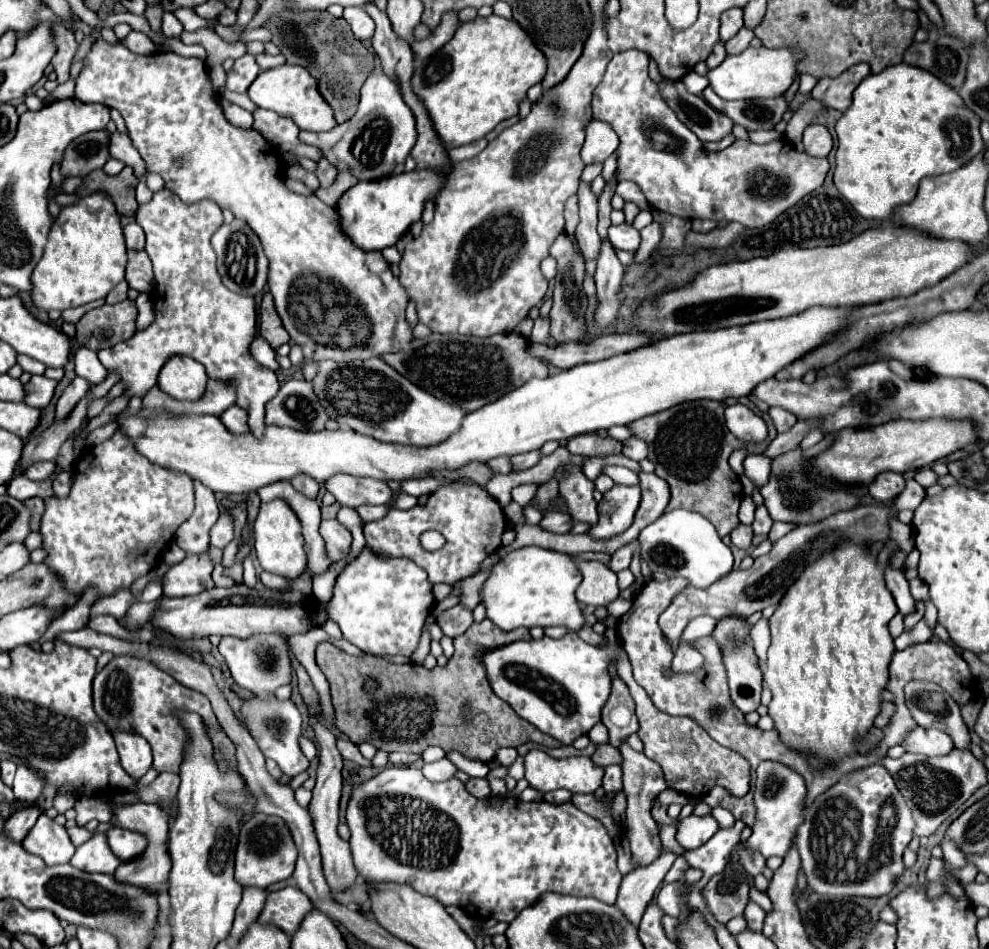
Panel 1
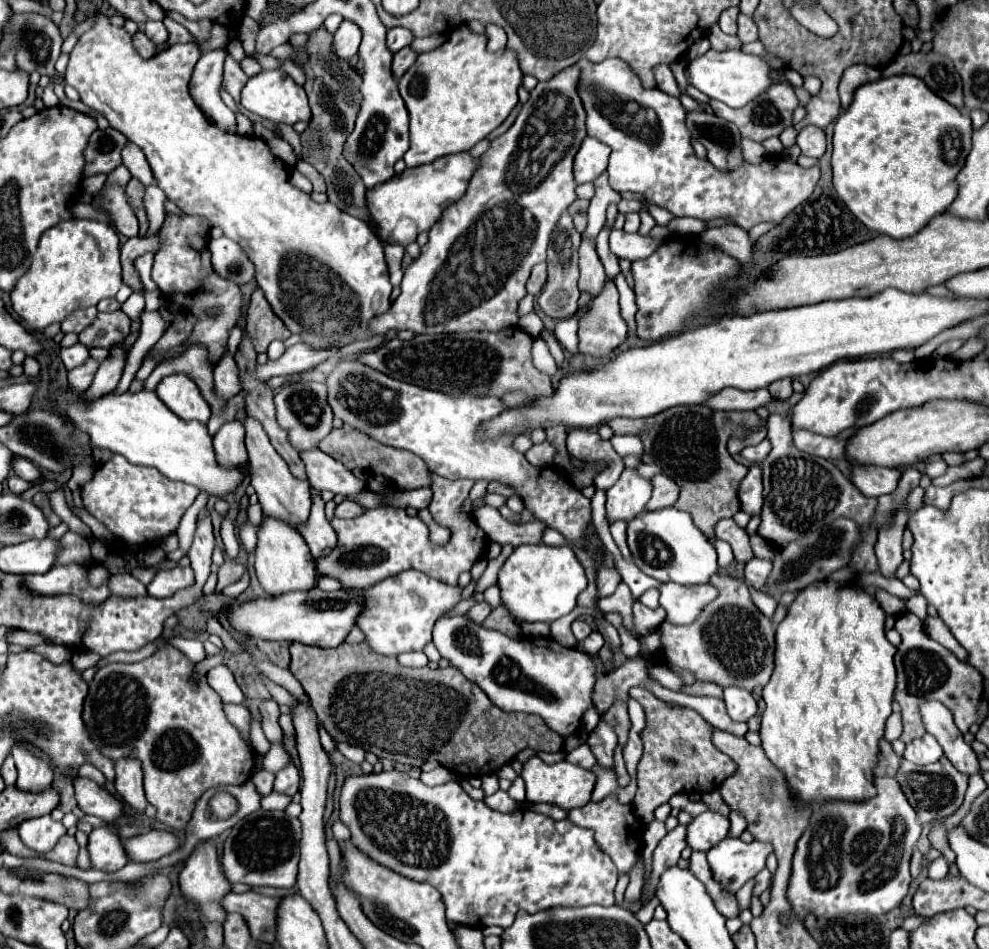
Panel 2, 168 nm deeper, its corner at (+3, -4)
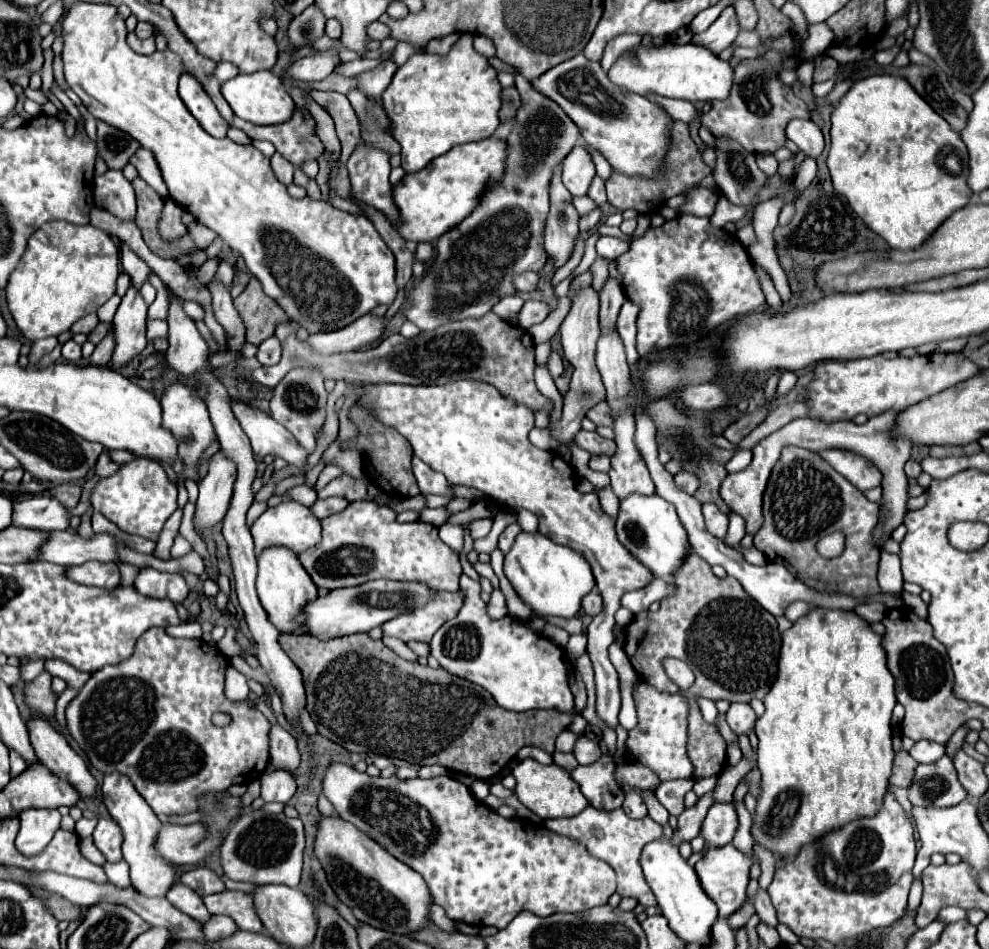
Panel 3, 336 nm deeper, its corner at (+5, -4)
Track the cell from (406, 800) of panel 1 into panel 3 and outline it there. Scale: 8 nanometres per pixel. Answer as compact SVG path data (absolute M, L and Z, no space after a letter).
M333 763L327 769L325 779L323 779L323 795L333 803L333 807L337 809L341 819L353 823L359 831L363 831L373 841L377 841L381 847L385 847L385 851L389 851L389 855L393 855L395 859L403 861L413 871L417 871L425 879L429 891L433 895L433 901L437 905L441 905L445 909L447 917L453 919L453 921L463 921L463 923L469 923L469 925L493 925L497 929L505 929L511 923L511 919L521 911L531 911L539 917L547 917L547 915L553 915L553 913L579 913L579 911L585 911L585 909L591 909L591 907L597 907L597 905L605 905L609 901L609 897L615 893L615 887L617 887L617 877L615 877L613 867L609 867L609 863L605 863L601 859L593 859L593 855L589 855L585 851L583 843L577 843L575 839L565 839L565 835L557 835L555 831L549 831L547 827L529 823L525 819L505 819L505 817L501 817L499 813L495 813L487 805L479 803L471 795L469 787L463 785L461 781L457 781L451 775L433 777L433 779L419 779L419 777L417 779L399 779L399 777L385 779L385 777L369 777L367 773L359 773L353 767L343 765L343 763Z

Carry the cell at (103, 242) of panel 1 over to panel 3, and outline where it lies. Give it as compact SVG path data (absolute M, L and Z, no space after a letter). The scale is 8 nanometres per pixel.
M51 221L31 235L27 251L21 257L21 265L11 273L7 283L7 305L17 327L27 339L37 341L41 337L61 335L63 331L69 331L69 327L79 317L97 311L97 307L101 307L107 299L115 295L117 275L119 249L105 231L93 225L69 225L63 221Z

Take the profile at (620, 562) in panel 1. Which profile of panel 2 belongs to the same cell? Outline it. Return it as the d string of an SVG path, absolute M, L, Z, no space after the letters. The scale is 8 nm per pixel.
M613 567L611 569L601 569L597 573L597 579L595 579L595 583L597 583L597 599L613 595L617 585L619 585L619 581L621 581L621 577Z

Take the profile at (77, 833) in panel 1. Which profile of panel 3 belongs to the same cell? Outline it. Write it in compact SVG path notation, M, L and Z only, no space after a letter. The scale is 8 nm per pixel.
M119 861L119 863L105 863L103 865L105 873L107 873L107 879L117 885L117 887L129 887L131 885L131 879L129 879L129 865L125 861Z

